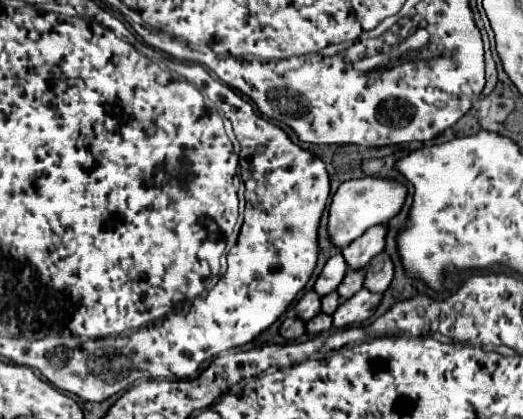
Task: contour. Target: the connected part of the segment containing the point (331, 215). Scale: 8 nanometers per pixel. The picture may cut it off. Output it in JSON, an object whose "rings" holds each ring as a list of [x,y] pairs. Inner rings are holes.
{"rings":[[[364,176],[358,180],[342,182],[332,198],[332,206],[328,212],[328,238],[336,248],[344,248],[356,238],[360,238],[368,228],[376,224],[386,224],[390,218],[394,218],[406,198],[406,186],[394,180],[382,180]]]}

